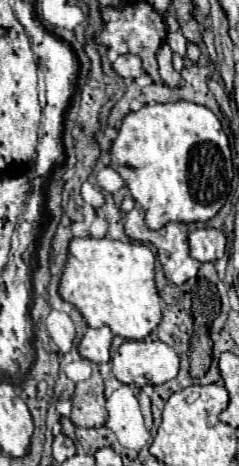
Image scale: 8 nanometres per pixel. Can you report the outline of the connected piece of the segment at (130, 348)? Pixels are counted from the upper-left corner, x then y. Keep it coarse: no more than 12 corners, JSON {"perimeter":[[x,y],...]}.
{"perimeter":[[124,341],[112,373],[128,385],[178,375],[178,355],[162,341]]}

